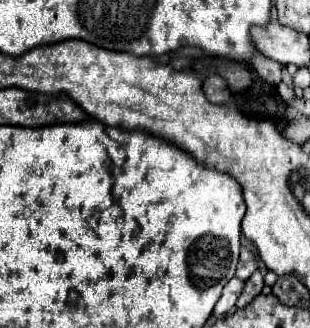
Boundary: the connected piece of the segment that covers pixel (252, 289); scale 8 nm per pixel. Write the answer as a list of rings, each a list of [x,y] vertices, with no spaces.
[[[257,270],[257,272],[245,282],[245,288],[243,288],[243,292],[241,292],[239,300],[237,300],[237,308],[245,308],[255,296],[259,296],[263,284],[265,284],[265,282],[263,282],[263,274]]]

